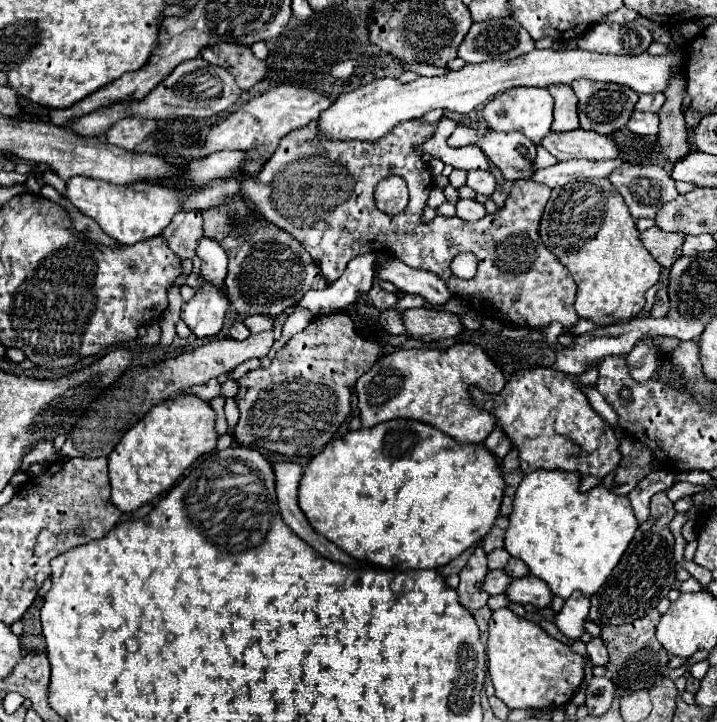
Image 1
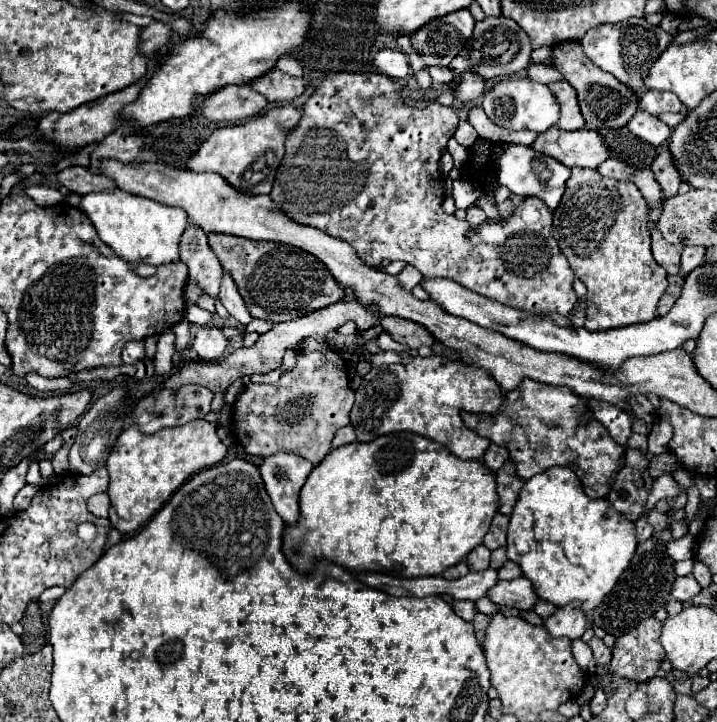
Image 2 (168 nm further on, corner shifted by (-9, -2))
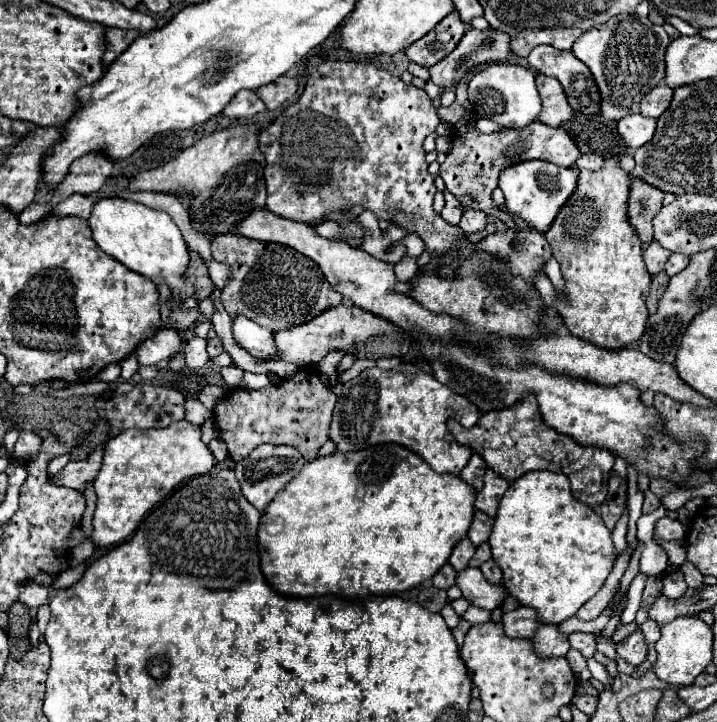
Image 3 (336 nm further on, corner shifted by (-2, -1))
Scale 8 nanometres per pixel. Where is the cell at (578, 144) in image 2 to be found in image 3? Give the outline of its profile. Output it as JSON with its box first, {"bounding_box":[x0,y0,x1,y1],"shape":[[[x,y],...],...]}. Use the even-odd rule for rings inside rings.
{"bounding_box":[438,82,582,216],"shape":[[[466,82],[456,86],[456,102],[450,108],[438,108],[438,116],[442,122],[454,126],[452,132],[452,150],[446,154],[446,162],[440,166],[440,178],[444,180],[448,192],[452,192],[462,208],[482,210],[486,214],[498,216],[500,208],[492,202],[492,192],[498,186],[498,172],[500,168],[520,162],[520,160],[546,160],[556,166],[574,166],[576,160],[582,156],[580,148],[572,140],[572,136],[564,128],[548,128],[542,122],[532,122],[528,128],[510,130],[504,128],[500,132],[482,134],[474,128],[474,112],[472,104],[466,96]]]}

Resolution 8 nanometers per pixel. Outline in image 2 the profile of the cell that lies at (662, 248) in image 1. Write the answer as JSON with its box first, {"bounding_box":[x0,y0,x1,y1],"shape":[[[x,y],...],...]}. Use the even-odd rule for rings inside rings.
{"bounding_box":[651,227,683,273],"shape":[[[657,227],[651,229],[651,251],[653,251],[653,259],[669,273],[679,273],[679,259],[681,259],[681,251],[683,251],[683,245],[671,245],[671,243],[665,243],[663,235],[659,233]]]}

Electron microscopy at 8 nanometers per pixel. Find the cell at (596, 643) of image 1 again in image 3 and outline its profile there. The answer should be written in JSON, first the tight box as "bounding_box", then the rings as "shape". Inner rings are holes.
{"bounding_box":[568,632,596,658],"shape":[[[574,632],[568,636],[568,642],[572,648],[580,650],[584,658],[592,658],[596,652],[596,636],[594,634],[582,634],[582,632]]]}

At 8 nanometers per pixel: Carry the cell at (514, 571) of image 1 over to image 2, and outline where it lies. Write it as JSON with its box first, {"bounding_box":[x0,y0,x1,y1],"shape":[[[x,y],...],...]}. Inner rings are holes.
{"bounding_box":[497,561,521,579],"shape":[[[505,561],[505,565],[497,571],[497,575],[499,575],[499,579],[517,579],[517,577],[521,577],[521,569],[513,561]]]}

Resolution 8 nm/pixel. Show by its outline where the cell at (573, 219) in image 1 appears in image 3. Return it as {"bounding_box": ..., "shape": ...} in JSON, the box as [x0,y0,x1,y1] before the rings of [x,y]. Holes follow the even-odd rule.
{"bounding_box":[544,158,652,348],"shape":[[[606,158],[606,164],[600,172],[580,170],[576,190],[560,208],[558,216],[554,218],[550,230],[544,234],[550,240],[552,254],[560,262],[560,270],[568,282],[566,304],[556,304],[560,316],[564,316],[564,324],[568,324],[568,332],[584,338],[600,348],[624,348],[636,342],[648,322],[648,308],[646,298],[650,290],[652,276],[646,270],[642,260],[642,242],[628,220],[628,198],[630,198],[630,178],[620,168],[620,164],[612,158]]]}

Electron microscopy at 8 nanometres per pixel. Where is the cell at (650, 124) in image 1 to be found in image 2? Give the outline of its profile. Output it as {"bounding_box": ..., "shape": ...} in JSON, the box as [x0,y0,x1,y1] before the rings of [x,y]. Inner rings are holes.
{"bounding_box":[627,109,671,147],"shape":[[[641,109],[627,123],[627,129],[635,137],[641,137],[643,141],[647,141],[647,143],[651,143],[655,147],[663,145],[671,137],[671,129],[663,121],[659,121],[657,117],[653,117],[653,115],[649,115],[647,111],[641,111]]]}

